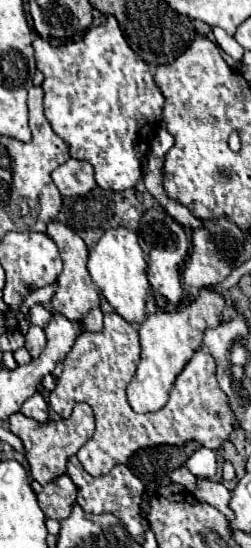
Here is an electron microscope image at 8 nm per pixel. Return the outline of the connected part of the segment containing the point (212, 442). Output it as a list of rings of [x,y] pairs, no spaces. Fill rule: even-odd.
[[[106,313],[104,315],[104,331],[102,333],[80,333],[80,337],[76,339],[74,347],[70,349],[70,353],[64,359],[64,371],[58,377],[58,385],[56,389],[50,393],[50,407],[74,407],[76,403],[88,403],[94,411],[96,417],[96,431],[92,435],[92,439],[86,441],[86,445],[78,451],[78,461],[82,463],[82,467],[92,475],[92,477],[102,477],[106,475],[114,465],[118,463],[126,463],[128,457],[144,447],[154,447],[154,445],[184,445],[186,441],[194,439],[198,441],[202,447],[208,449],[218,449],[230,435],[232,425],[234,425],[234,413],[230,409],[228,397],[220,391],[218,381],[216,381],[216,363],[212,359],[212,355],[208,355],[206,351],[198,349],[192,359],[188,361],[188,365],[184,367],[184,371],[178,375],[170,401],[164,409],[156,411],[156,413],[134,413],[132,407],[126,401],[126,385],[132,379],[132,371],[136,369],[136,363],[140,359],[140,339],[138,339],[138,331],[134,325],[130,325],[128,321],[124,321],[118,313]]]

